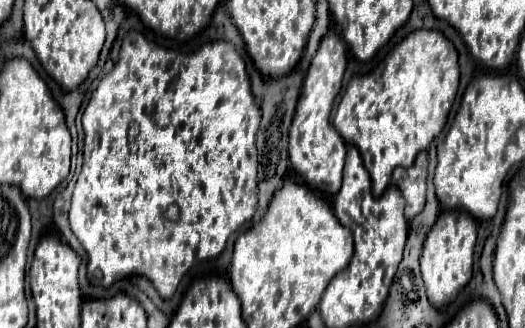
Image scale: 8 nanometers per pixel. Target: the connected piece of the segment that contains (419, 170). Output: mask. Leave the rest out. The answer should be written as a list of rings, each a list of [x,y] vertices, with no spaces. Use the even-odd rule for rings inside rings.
[[[422,151],[422,153],[418,153],[412,167],[408,167],[408,169],[398,167],[392,175],[392,185],[396,185],[402,191],[406,219],[416,217],[424,209],[426,167],[428,167],[428,157],[426,157],[426,151]]]

